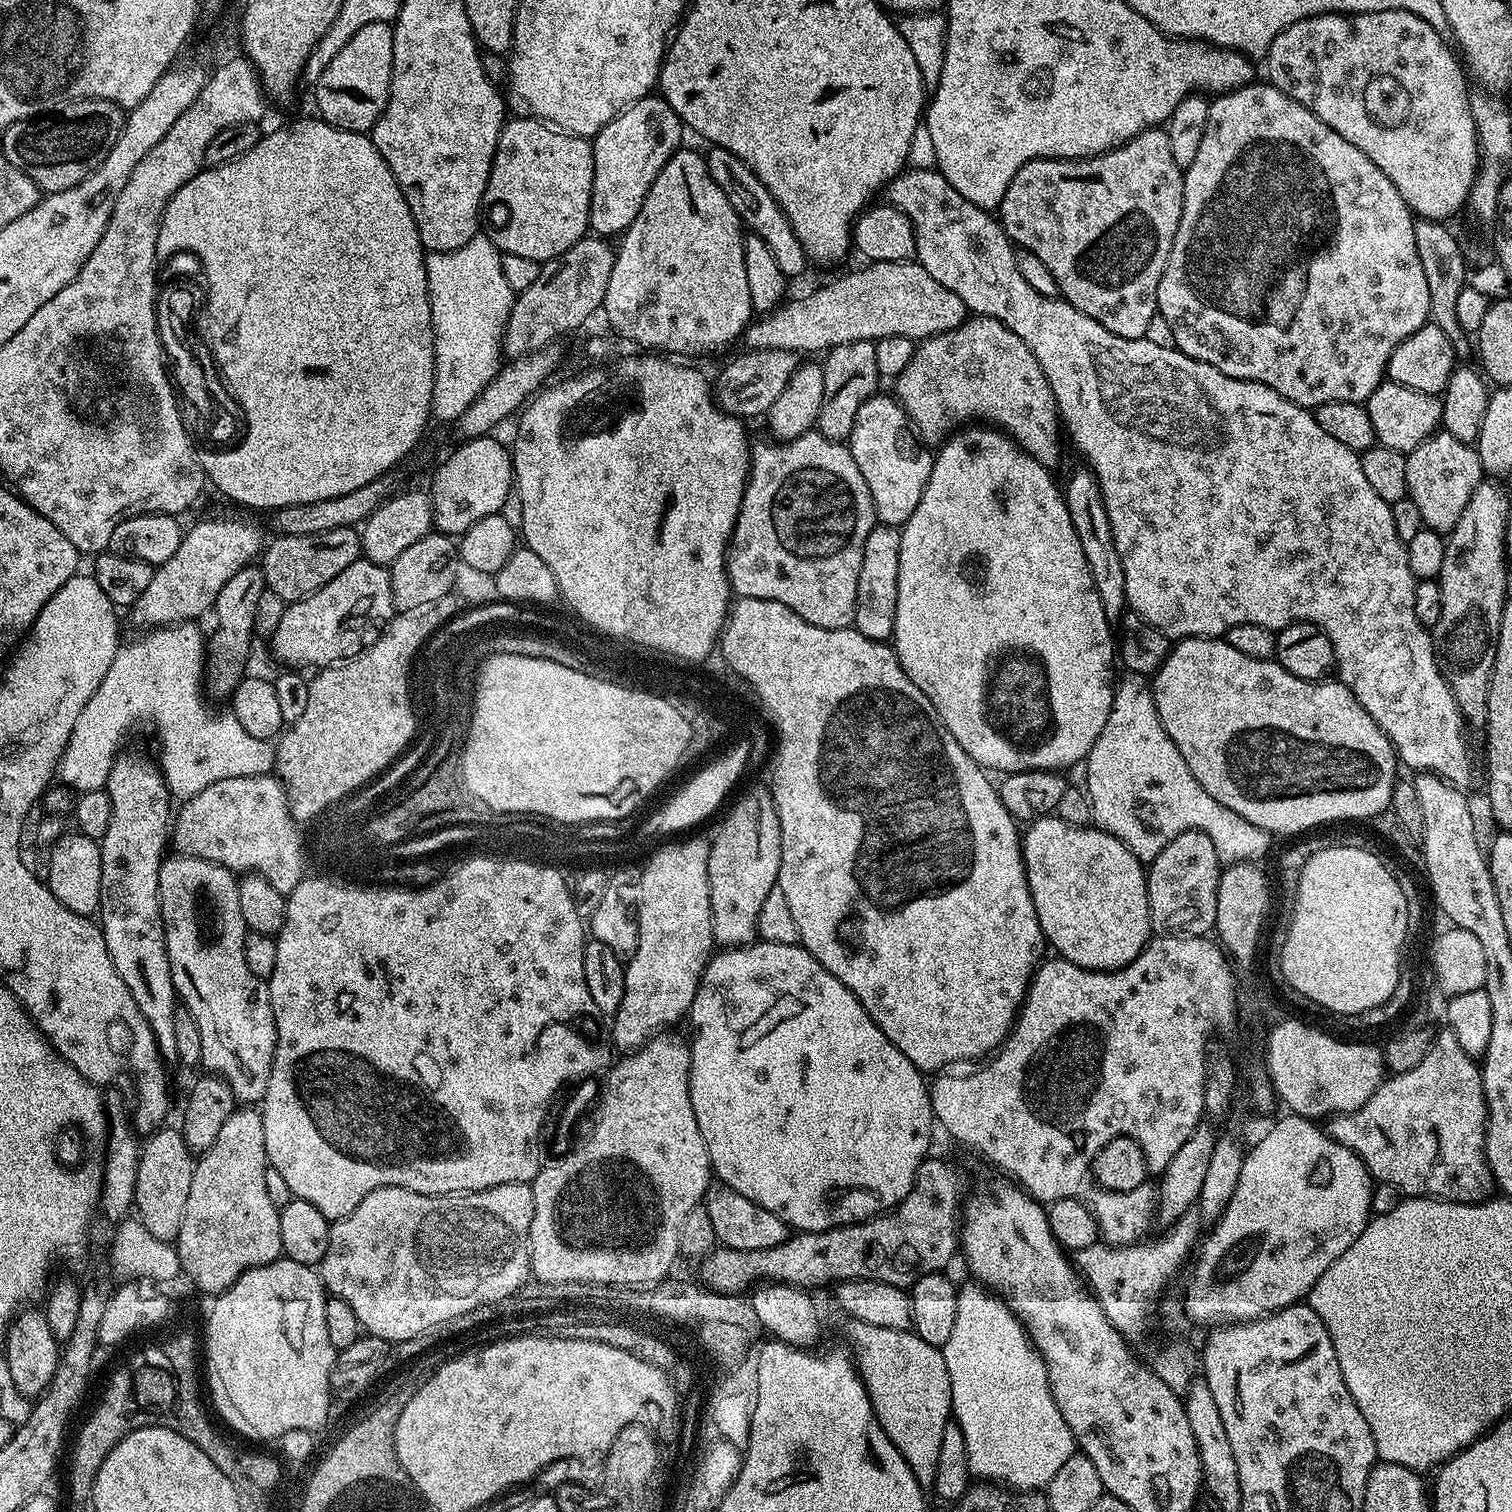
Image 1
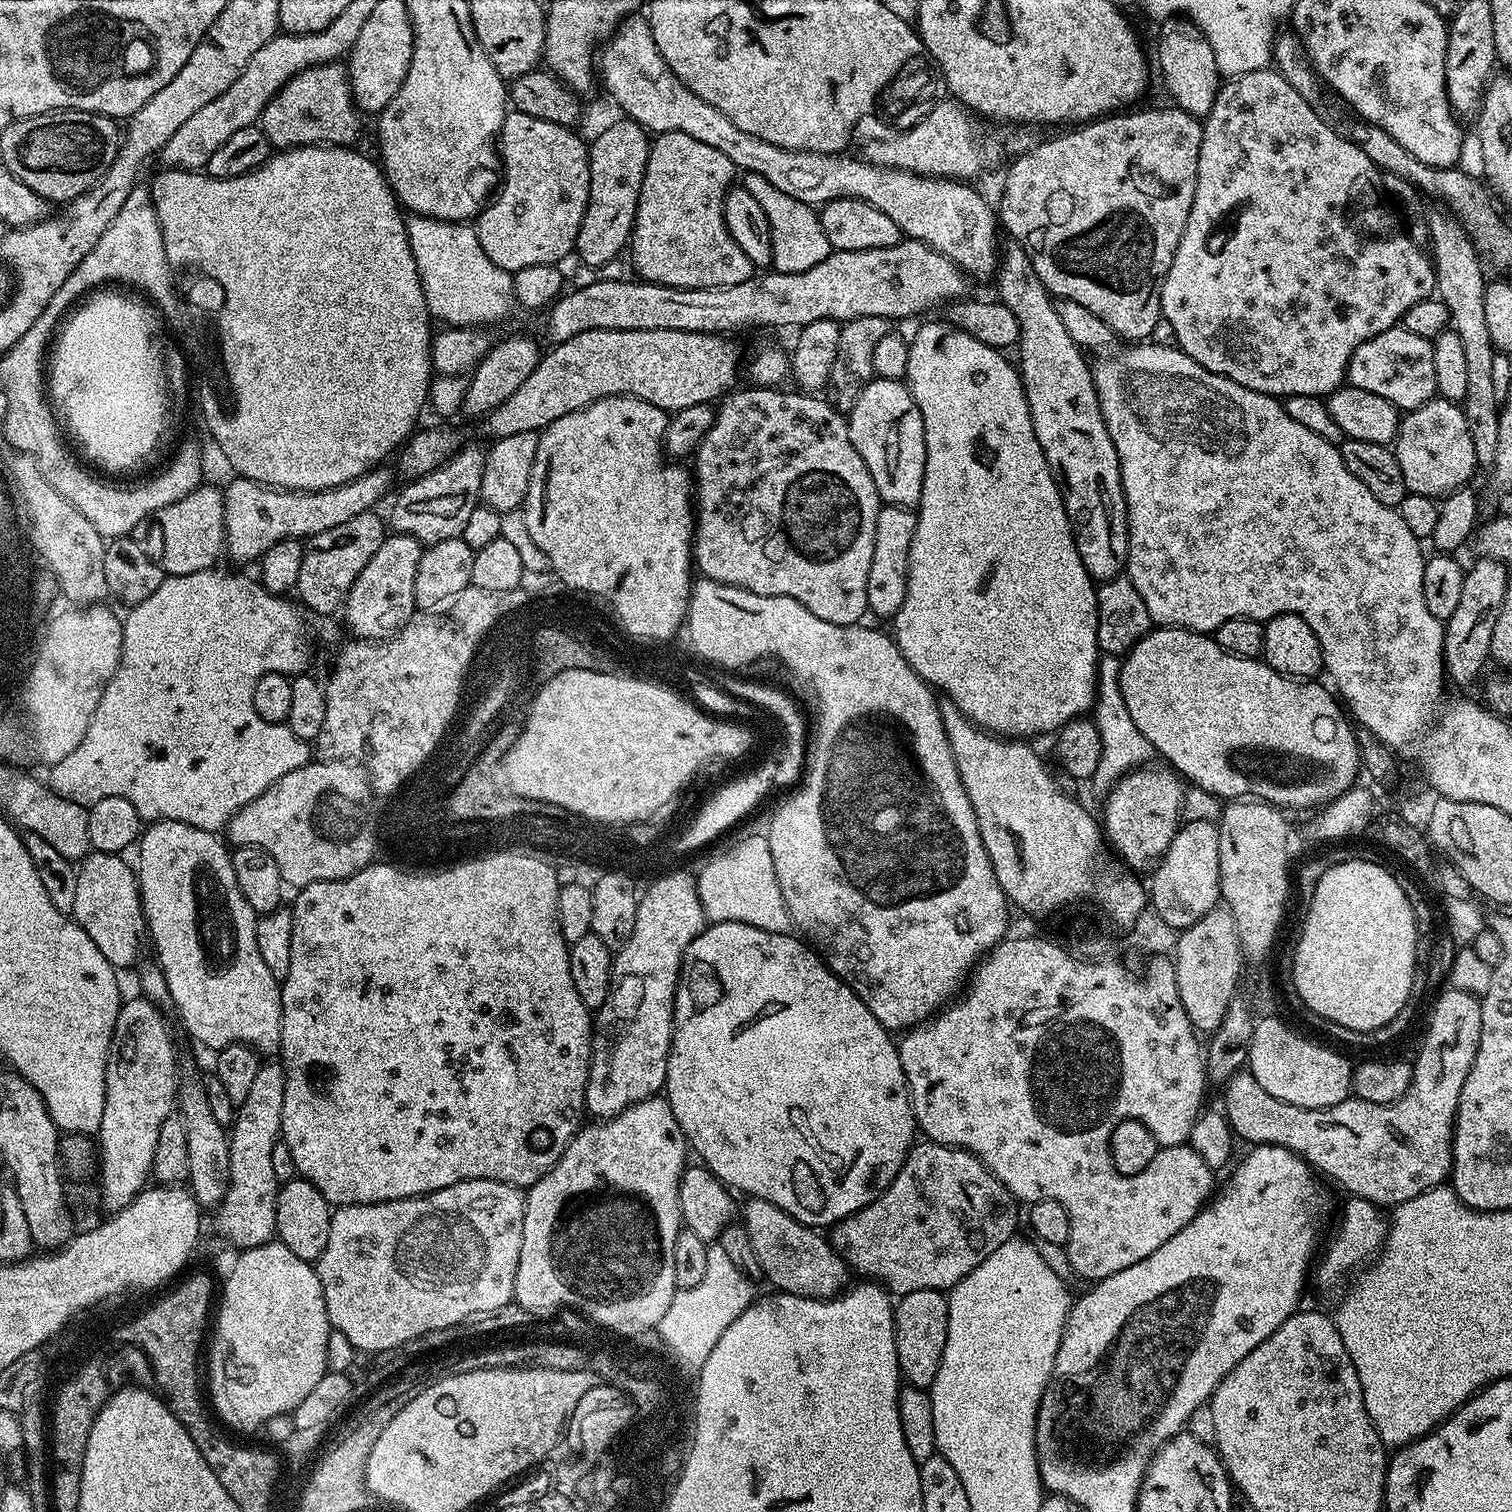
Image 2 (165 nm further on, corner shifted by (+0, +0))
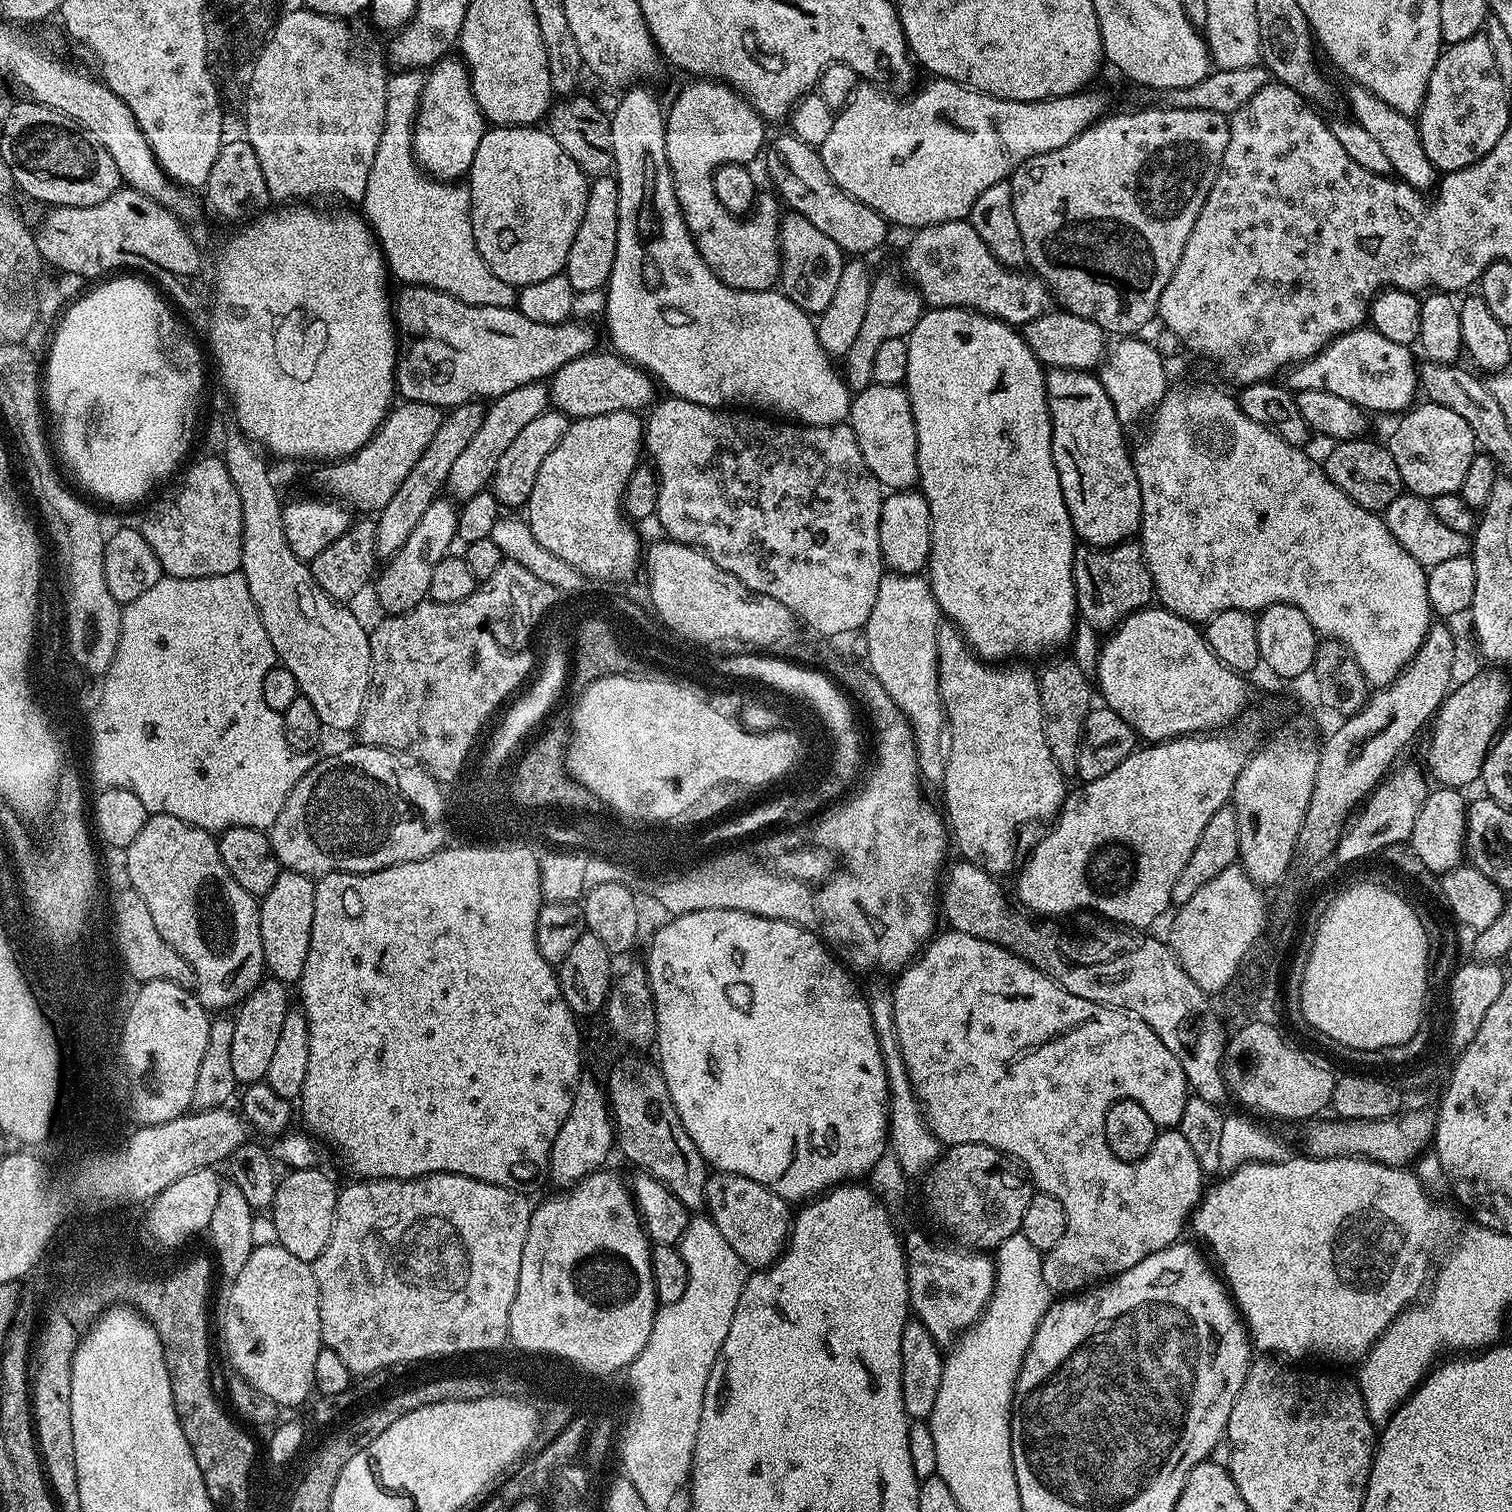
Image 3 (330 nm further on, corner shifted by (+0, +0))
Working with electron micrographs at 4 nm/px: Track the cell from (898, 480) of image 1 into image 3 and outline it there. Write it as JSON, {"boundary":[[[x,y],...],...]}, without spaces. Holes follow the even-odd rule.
{"boundary":[[[871,383],[861,392],[855,393],[852,396],[850,423],[858,446],[862,450],[862,458],[881,486],[888,490],[908,490],[919,481],[920,471],[916,457],[916,423],[912,417],[912,403],[908,401],[908,393],[903,387]]]}

